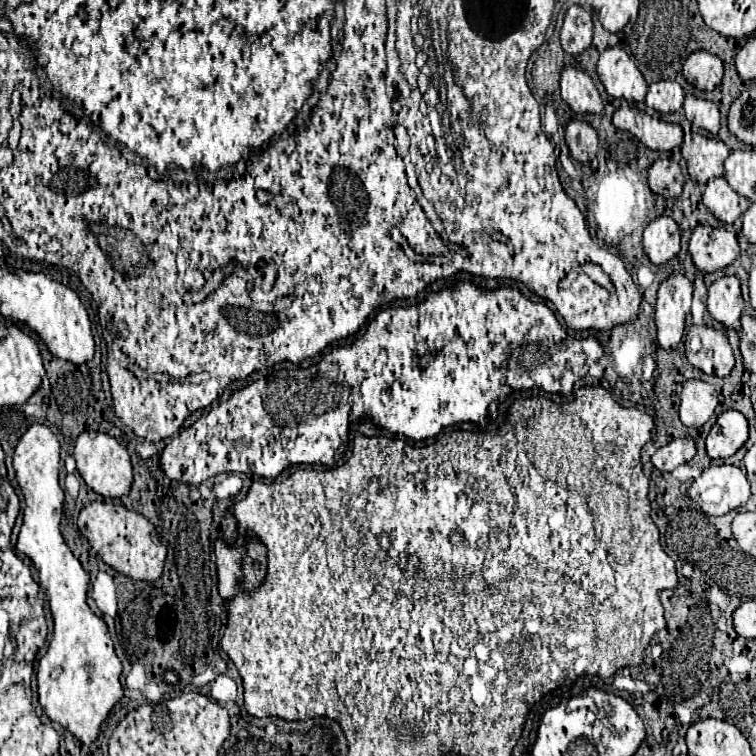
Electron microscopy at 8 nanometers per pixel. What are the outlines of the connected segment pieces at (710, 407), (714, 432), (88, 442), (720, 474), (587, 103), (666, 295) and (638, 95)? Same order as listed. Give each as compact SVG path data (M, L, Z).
M699 379L685 381L681 391L681 407L679 407L681 423L685 427L701 427L711 419L717 405L719 401L713 385Z
M725 411L707 435L707 455L711 459L727 459L735 455L747 441L747 419L739 411Z
M81 433L75 441L75 449L73 449L73 457L77 461L77 471L81 473L81 477L85 479L85 483L99 495L115 499L115 497L123 497L129 493L131 483L133 483L133 467L131 467L131 457L127 453L127 449L123 445L117 443L117 439L105 435L105 433L97 433L95 437L91 437L89 433Z
M713 465L713 467L705 469L689 487L689 497L693 501L697 501L707 515L725 515L725 513L745 505L749 495L751 495L751 485L747 481L747 477L741 473L741 469L735 465Z
M569 65L561 73L561 99L575 111L575 113L601 113L603 101L591 77Z
M673 275L659 285L655 303L655 323L659 345L673 349L685 335L685 319L691 309L693 283L685 275Z
M609 47L597 61L597 73L611 97L623 97L629 103L639 103L647 95L647 81L631 61L631 57L619 49Z

